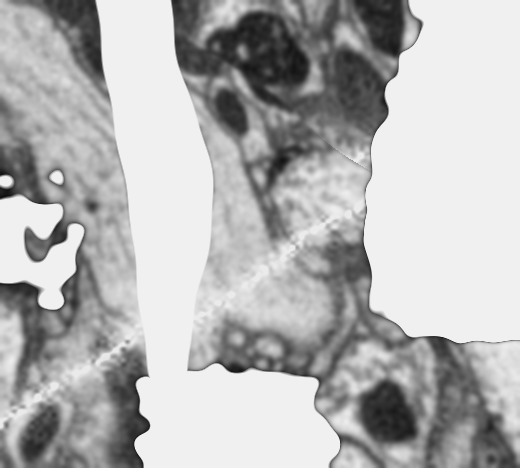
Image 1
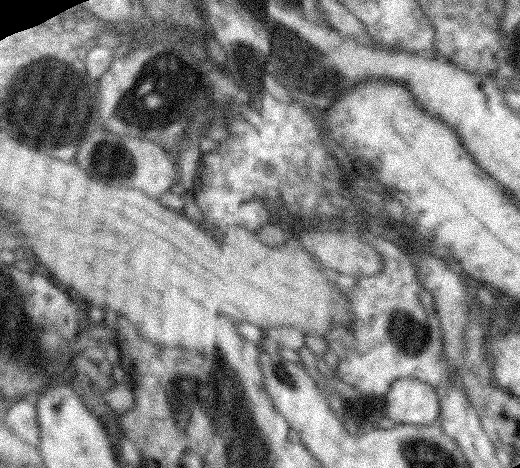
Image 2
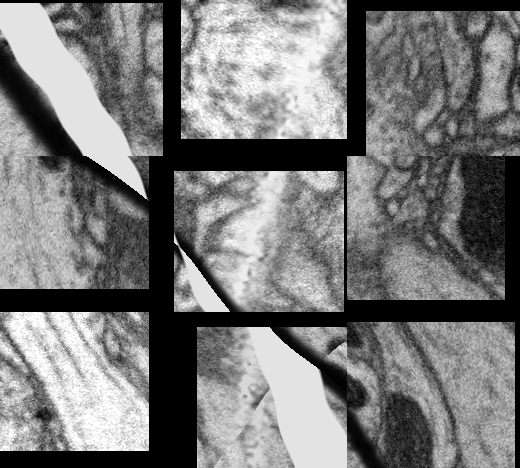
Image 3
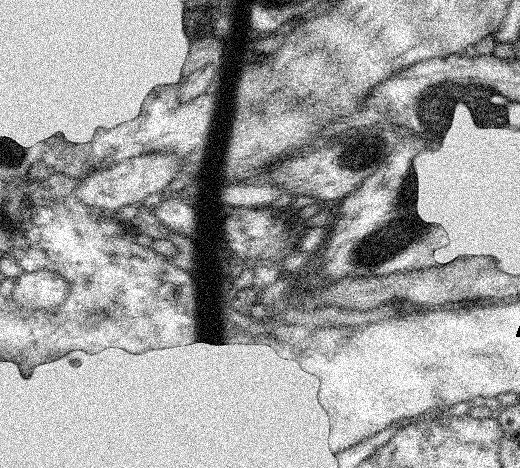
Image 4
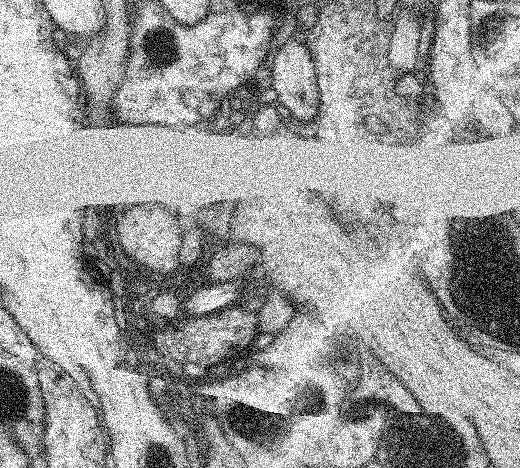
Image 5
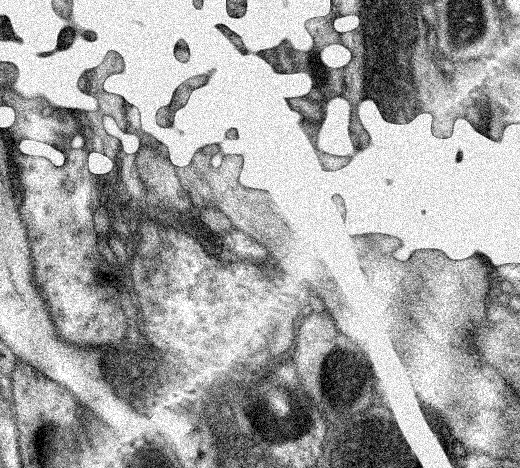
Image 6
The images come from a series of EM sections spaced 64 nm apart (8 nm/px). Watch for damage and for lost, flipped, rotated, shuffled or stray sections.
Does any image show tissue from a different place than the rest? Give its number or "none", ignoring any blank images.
none

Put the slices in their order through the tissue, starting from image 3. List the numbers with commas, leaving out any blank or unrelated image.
3, 4, 5, 1, 2, 6

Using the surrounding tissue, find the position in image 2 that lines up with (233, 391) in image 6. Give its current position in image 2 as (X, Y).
(202, 83)

